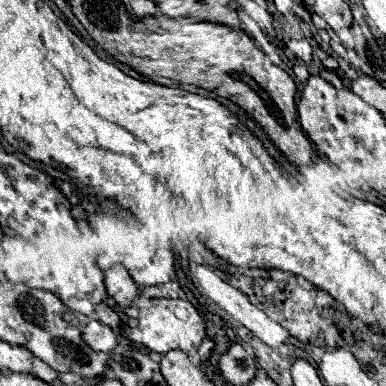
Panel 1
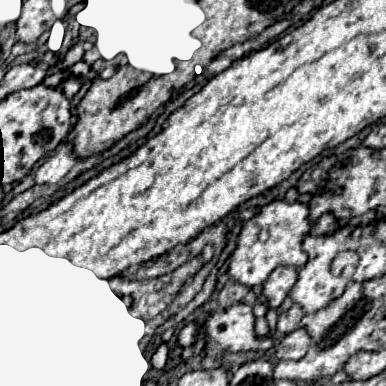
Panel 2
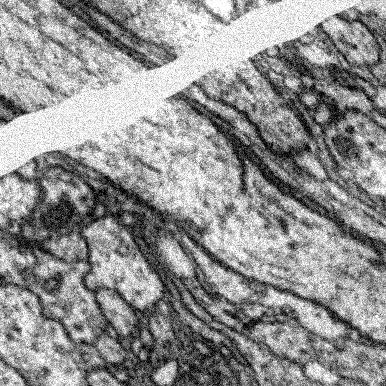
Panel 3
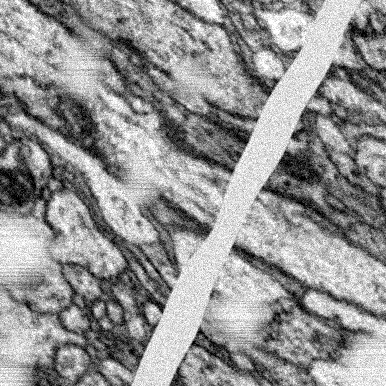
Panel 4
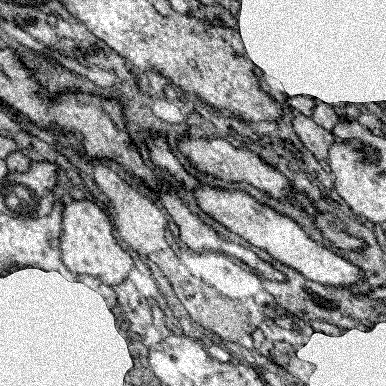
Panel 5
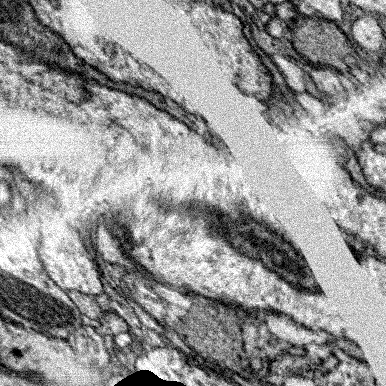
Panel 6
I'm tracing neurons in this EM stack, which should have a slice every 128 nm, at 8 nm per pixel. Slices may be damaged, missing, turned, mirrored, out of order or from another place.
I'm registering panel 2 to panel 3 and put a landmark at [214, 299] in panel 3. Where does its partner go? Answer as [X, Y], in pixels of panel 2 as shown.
[180, 281]

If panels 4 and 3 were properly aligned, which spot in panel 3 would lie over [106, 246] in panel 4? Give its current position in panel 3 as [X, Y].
[138, 273]

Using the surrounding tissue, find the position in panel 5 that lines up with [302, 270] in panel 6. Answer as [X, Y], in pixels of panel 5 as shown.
[311, 258]

